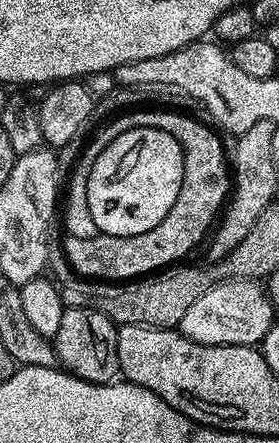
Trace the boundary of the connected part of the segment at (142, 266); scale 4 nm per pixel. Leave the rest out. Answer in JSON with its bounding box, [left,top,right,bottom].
[64,107,230,283]

